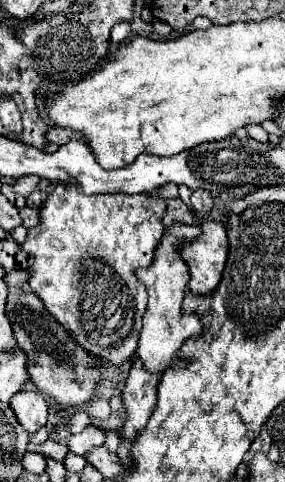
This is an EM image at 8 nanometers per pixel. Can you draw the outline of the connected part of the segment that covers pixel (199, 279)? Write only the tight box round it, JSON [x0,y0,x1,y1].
[180,221,228,295]

